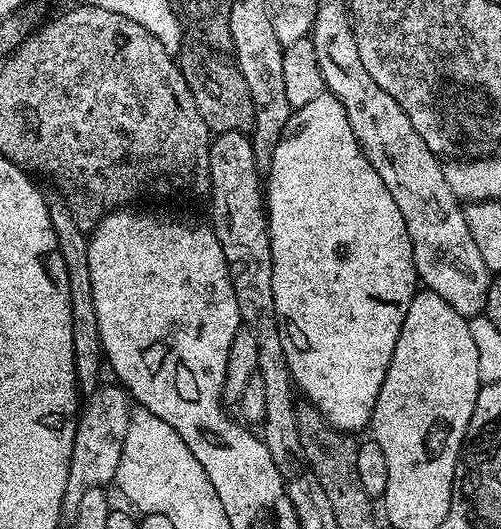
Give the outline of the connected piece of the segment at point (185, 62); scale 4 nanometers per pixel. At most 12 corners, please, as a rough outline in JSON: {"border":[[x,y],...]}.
{"border":[[205,42],[176,61],[215,135],[253,127],[244,76]]}

